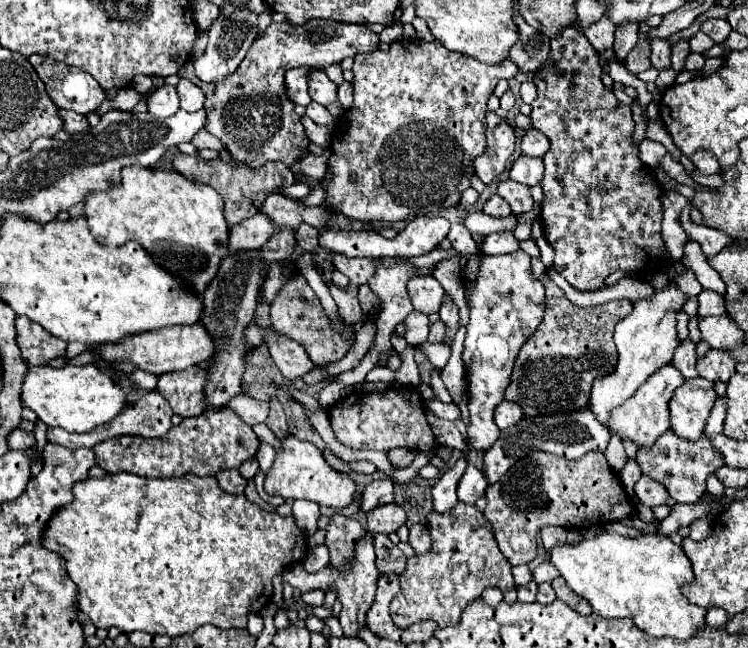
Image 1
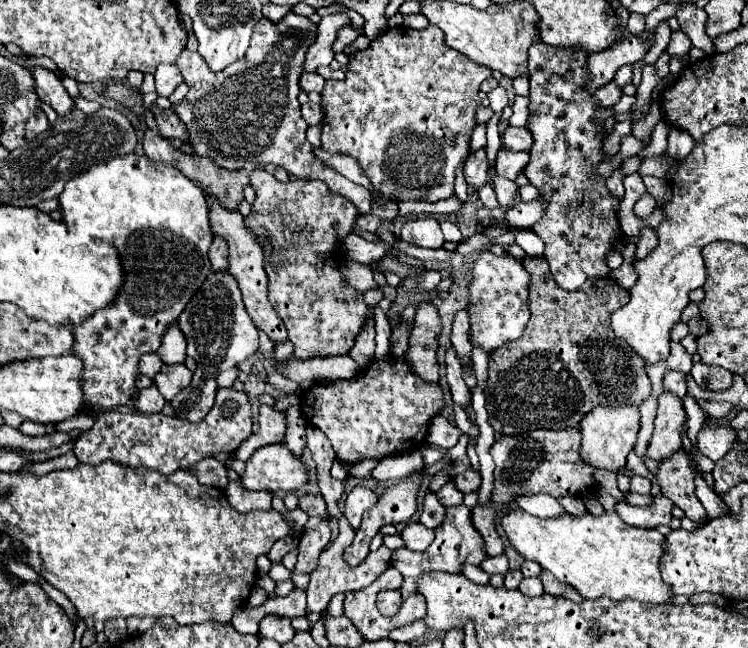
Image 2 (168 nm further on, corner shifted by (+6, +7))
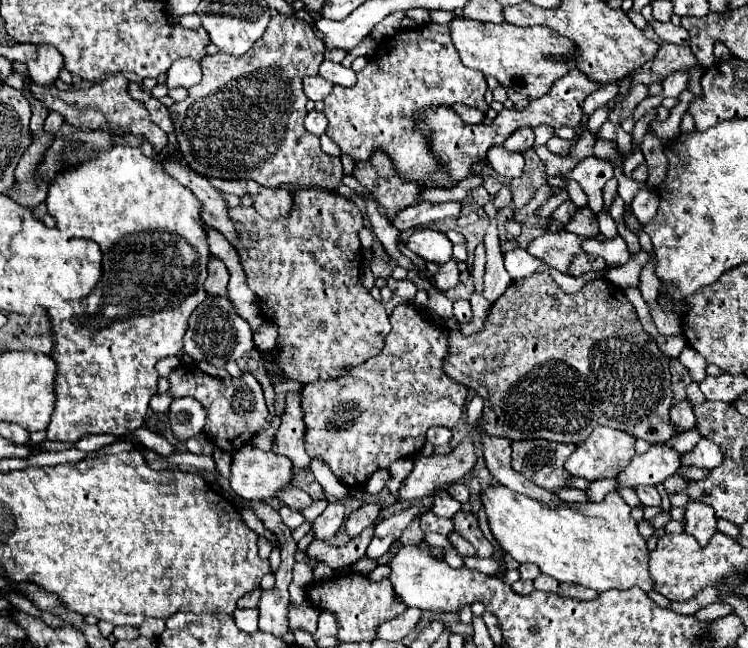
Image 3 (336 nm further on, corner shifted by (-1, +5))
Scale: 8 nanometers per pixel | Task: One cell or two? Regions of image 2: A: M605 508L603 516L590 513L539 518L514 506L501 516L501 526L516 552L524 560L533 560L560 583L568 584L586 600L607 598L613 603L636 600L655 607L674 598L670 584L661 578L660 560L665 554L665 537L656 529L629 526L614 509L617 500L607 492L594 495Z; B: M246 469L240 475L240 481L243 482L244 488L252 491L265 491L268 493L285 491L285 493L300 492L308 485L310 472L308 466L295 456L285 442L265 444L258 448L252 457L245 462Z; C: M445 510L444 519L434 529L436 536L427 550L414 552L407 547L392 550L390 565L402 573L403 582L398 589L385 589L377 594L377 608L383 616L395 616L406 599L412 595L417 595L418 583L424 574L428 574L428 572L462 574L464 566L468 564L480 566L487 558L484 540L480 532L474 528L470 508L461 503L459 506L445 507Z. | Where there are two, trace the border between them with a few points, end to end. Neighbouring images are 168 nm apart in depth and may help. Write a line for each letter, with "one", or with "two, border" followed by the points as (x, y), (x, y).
A: one
B: one
C: one

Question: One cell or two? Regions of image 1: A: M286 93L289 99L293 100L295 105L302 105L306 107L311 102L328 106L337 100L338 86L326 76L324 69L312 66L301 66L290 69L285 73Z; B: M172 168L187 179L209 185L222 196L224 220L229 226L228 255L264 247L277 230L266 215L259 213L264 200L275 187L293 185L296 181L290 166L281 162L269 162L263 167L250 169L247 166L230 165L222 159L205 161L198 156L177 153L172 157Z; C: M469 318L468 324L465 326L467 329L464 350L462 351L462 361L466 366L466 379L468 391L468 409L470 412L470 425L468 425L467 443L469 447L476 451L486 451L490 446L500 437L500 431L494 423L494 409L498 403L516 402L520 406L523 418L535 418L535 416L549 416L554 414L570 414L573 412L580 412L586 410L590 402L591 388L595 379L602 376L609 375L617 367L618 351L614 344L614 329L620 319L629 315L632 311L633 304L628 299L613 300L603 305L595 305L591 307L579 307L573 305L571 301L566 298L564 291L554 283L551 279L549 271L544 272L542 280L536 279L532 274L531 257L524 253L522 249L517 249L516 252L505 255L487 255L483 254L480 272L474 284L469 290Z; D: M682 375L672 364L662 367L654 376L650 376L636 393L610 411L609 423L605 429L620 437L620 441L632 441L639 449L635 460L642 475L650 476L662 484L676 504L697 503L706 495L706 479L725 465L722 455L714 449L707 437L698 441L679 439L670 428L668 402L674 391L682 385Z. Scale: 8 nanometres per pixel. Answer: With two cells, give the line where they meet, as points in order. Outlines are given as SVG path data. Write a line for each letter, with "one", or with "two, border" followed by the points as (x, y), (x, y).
A: two, border (319, 69), (316, 69), (308, 78), (308, 93), (312, 101)
B: two, border (258, 213), (244, 218), (229, 227)
C: two, border (541, 280), (545, 297), (542, 319), (517, 352), (504, 399)
D: two, border (668, 430), (650, 447), (639, 450)

